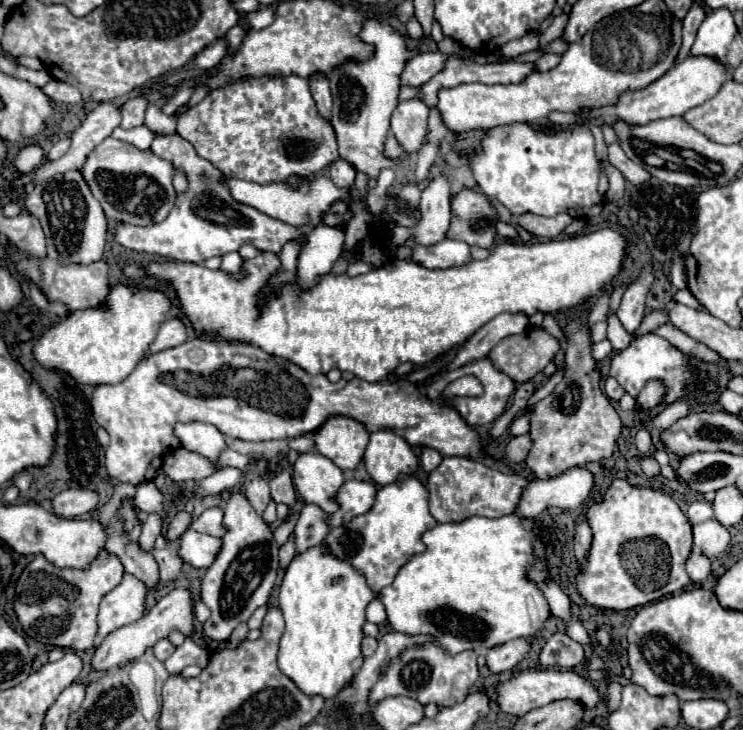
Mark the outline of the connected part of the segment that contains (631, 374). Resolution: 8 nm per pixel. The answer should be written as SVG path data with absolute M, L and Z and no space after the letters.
M647 334L647 336L641 336L637 338L635 342L631 342L621 354L617 354L613 360L611 360L611 368L609 368L609 374L623 386L625 392L629 392L633 398L639 396L639 392L643 390L643 386L649 382L649 380L659 380L665 388L665 394L663 394L663 402L665 404L673 404L685 396L693 396L697 394L699 390L703 394L717 394L719 392L719 382L713 380L709 374L701 372L701 370L695 370L687 356L675 348L673 344L669 344L665 338L657 336L657 334Z

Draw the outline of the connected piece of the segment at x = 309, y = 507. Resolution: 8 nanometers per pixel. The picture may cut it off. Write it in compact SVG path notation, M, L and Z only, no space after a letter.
M305 504L293 530L295 554L299 556L309 548L321 544L327 532L329 532L329 526L325 524L325 512L315 504Z

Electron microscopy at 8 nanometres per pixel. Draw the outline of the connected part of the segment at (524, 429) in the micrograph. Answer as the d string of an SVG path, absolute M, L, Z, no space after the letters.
M525 414L525 416L521 416L521 418L515 418L515 422L511 424L509 432L511 432L511 436L523 436L523 434L527 434L527 432L529 432L527 414Z

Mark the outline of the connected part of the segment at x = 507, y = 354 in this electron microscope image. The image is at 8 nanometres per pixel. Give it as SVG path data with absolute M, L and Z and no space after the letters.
M529 326L527 332L503 338L491 352L493 366L515 382L527 382L539 374L557 354L559 342L543 328Z

